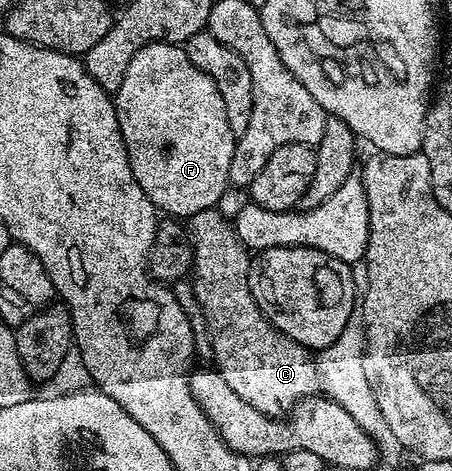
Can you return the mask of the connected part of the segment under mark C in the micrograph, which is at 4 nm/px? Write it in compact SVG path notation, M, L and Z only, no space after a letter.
M213 208L198 212L190 220L190 237L192 240L192 272L190 281L192 291L204 313L207 337L212 337L212 358L215 369L234 392L248 404L254 404L258 412L269 416L284 416L298 405L303 398L311 398L317 393L322 379L313 355L302 344L290 340L280 330L275 330L267 316L258 308L250 292L248 268L250 251L238 240L235 225L220 215L219 209Z

